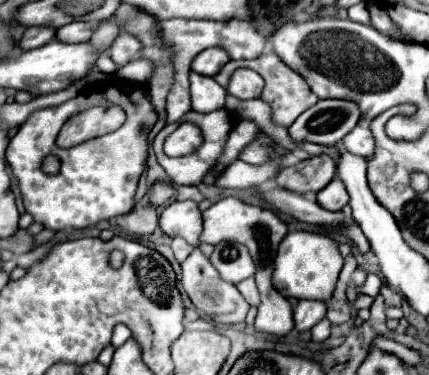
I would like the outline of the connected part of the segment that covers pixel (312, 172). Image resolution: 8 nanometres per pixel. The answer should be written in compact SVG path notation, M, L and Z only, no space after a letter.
M316 156L296 166L282 168L276 176L276 184L290 192L320 192L326 184L330 184L336 170L336 162L330 156Z

